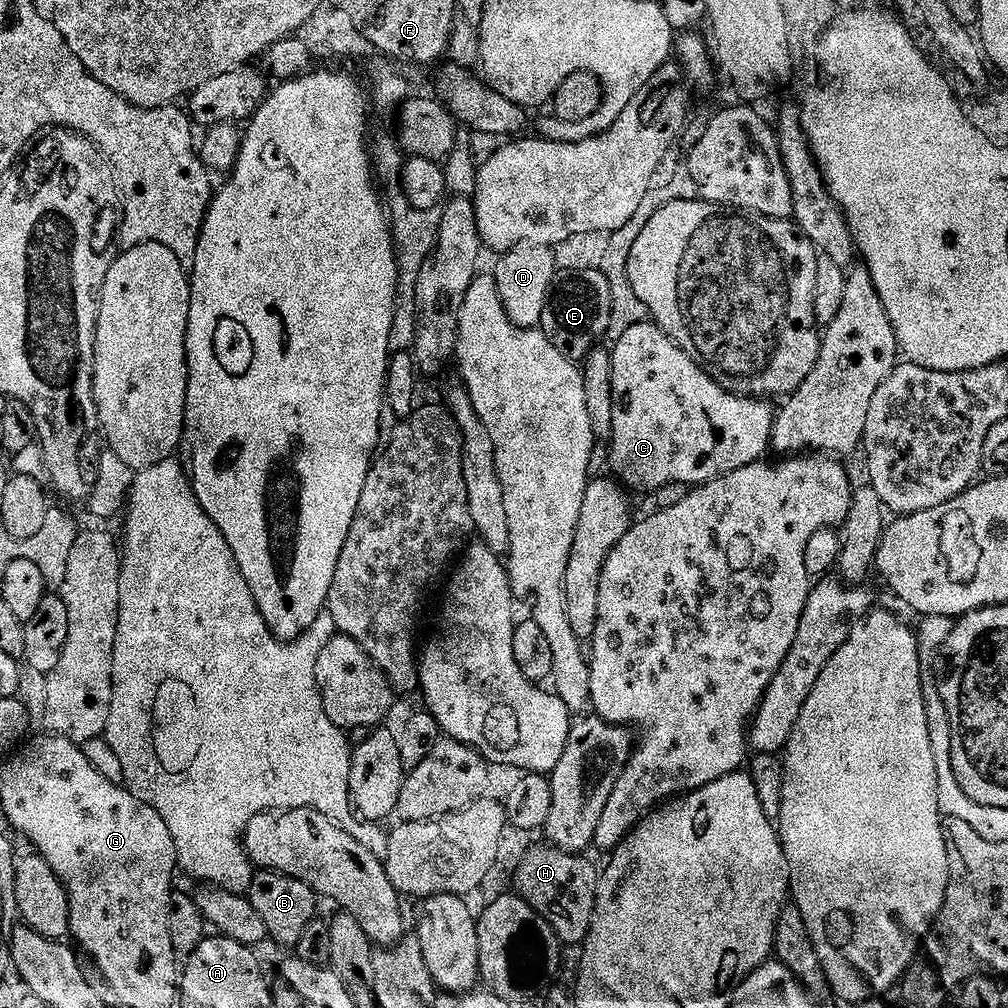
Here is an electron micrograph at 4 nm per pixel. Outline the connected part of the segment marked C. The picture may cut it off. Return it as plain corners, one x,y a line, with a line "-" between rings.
645,322
626,330
626,334
615,341
611,353
614,370
614,434
608,460
616,471
614,476
617,481
623,482
629,489
637,488
640,492
652,494
667,484
709,484
719,476
765,459
764,451
769,451
772,428
776,425
774,408
772,410
768,405
771,403
727,392
654,322

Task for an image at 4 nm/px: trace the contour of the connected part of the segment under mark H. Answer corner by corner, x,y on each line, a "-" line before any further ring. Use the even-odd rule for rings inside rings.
532,848
516,868
515,891
556,931
561,945
583,945
594,918
600,872
583,855
563,852
561,848

